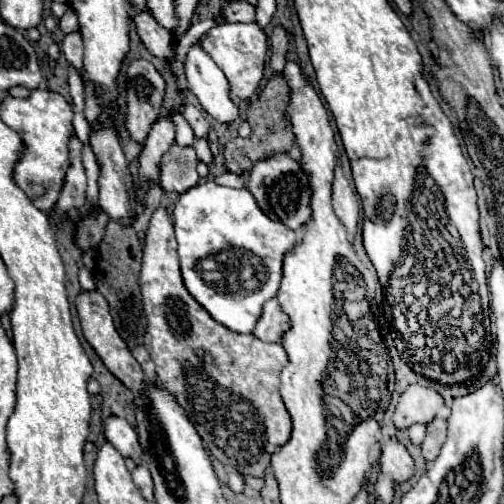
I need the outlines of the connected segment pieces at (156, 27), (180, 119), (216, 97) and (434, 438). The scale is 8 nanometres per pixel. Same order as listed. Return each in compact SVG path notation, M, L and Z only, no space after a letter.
M136 12L132 16L136 32L142 40L142 44L148 48L150 54L162 58L162 60L170 60L174 56L174 36L170 30L162 28L152 16L150 12Z
M174 114L172 120L176 122L176 144L192 144L194 132L192 132L190 124L184 120L184 116L182 114Z
M192 44L184 60L188 90L198 98L202 108L222 124L232 124L238 116L238 108L230 100L228 80L214 60L200 48Z
M440 418L428 422L426 438L424 438L424 442L420 444L422 454L424 454L424 458L426 458L428 462L432 462L432 460L440 454L440 448L442 448L442 444L444 444L444 440L446 440L446 422L440 420Z

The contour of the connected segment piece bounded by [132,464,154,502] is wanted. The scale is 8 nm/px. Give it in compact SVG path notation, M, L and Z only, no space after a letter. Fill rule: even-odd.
M136 466L134 472L132 472L132 478L134 478L134 484L140 488L142 496L148 500L148 502L154 502L154 494L152 494L152 478L150 478L150 472L146 466Z

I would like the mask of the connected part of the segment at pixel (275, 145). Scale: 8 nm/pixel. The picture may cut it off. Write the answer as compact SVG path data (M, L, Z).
M272 76L266 84L266 88L254 98L250 100L250 106L246 110L246 120L252 126L252 134L248 138L234 138L226 144L224 148L224 166L228 172L232 174L246 174L250 172L250 166L254 162L266 160L270 156L276 156L278 152L290 152L292 150L292 134L286 128L286 120L284 120L284 108L286 108L286 98L288 98L288 86L284 82L284 78Z

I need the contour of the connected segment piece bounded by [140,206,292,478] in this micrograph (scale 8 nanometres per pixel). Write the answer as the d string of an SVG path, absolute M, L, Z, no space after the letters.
M158 206L150 218L144 242L140 290L148 330L144 348L156 364L158 378L188 412L206 448L240 474L264 476L270 470L270 454L292 432L278 386L288 358L280 344L268 344L254 334L236 334L220 326L188 294L182 284L172 218Z

